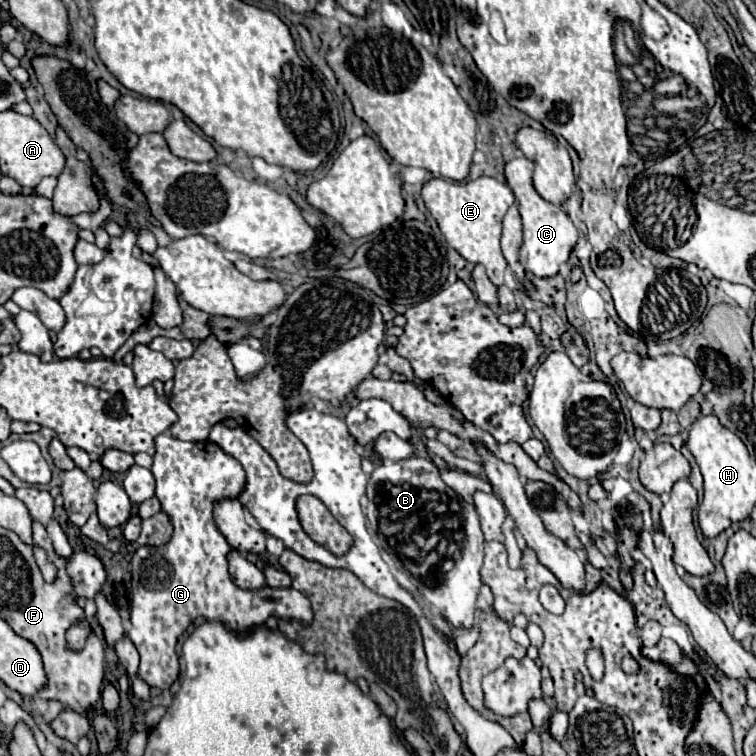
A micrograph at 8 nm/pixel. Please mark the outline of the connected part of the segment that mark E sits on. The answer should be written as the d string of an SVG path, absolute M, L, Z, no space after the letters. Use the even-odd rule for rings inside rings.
M432 178L422 188L422 200L428 212L440 226L450 248L454 248L462 258L472 264L486 266L490 280L496 286L504 284L504 272L508 268L502 250L500 250L500 234L502 234L502 218L510 204L514 202L514 194L510 188L494 178L476 178L470 182L452 182L444 178Z

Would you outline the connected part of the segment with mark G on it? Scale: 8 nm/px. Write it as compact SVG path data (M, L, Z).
M160 434L156 438L152 474L156 478L156 496L162 504L162 510L172 520L174 538L160 548L140 546L130 562L132 564L132 608L130 608L132 630L128 632L128 636L140 654L138 674L148 682L148 686L158 686L160 690L164 690L170 688L172 682L178 678L180 666L176 658L176 640L186 632L186 628L198 616L204 616L206 620L220 620L234 632L246 632L252 626L260 626L270 616L312 622L312 608L302 592L294 588L270 588L270 586L264 586L260 590L242 590L232 582L228 574L226 554L232 548L226 542L226 538L218 532L212 520L212 502L218 498L236 498L242 492L246 484L246 474L236 458L228 456L226 452L222 452L220 446L212 442L182 442L172 438L170 434Z

